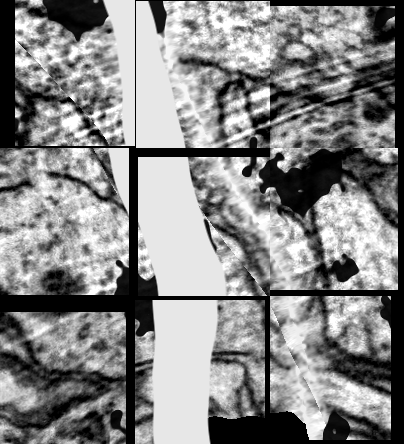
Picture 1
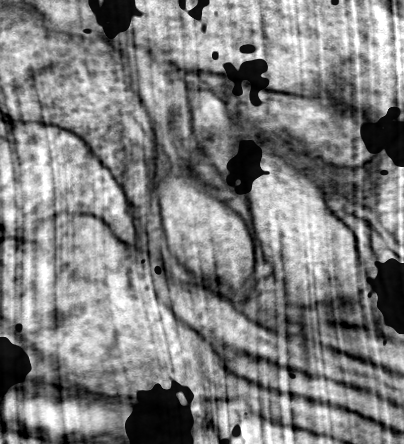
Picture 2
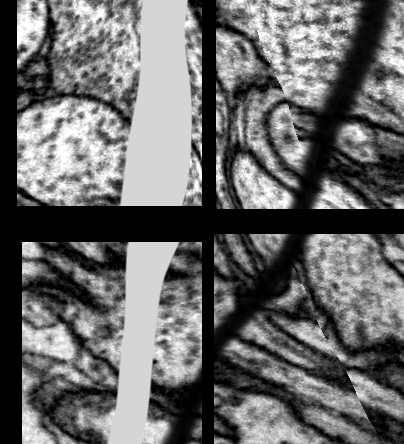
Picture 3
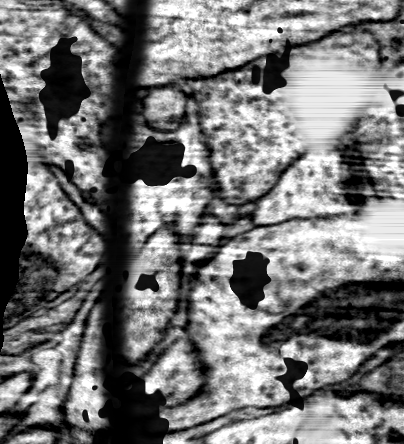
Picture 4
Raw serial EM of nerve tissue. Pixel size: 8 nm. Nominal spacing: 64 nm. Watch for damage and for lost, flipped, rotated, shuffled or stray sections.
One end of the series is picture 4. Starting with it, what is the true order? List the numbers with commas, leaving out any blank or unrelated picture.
4, 1, 2, 3

